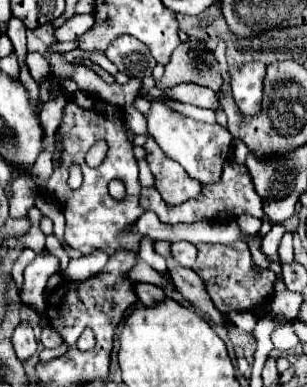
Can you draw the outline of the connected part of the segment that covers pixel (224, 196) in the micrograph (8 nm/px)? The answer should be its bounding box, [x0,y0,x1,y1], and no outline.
[140,161,264,225]

